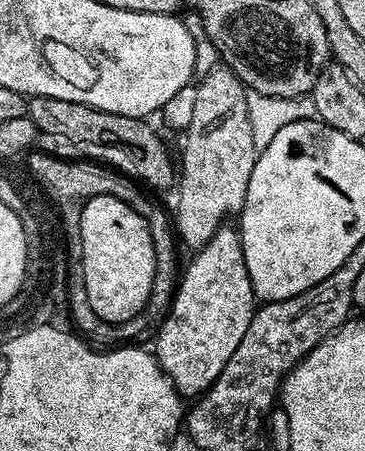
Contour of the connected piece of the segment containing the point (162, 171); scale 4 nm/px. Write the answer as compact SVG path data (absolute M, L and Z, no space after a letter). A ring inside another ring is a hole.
M51 96L29 98L27 116L42 135L62 138L78 150L78 155L96 160L115 171L120 171L134 183L153 190L165 190L175 182L175 162L169 159L165 142L143 118L128 118L111 112L79 104L75 100L55 100Z

